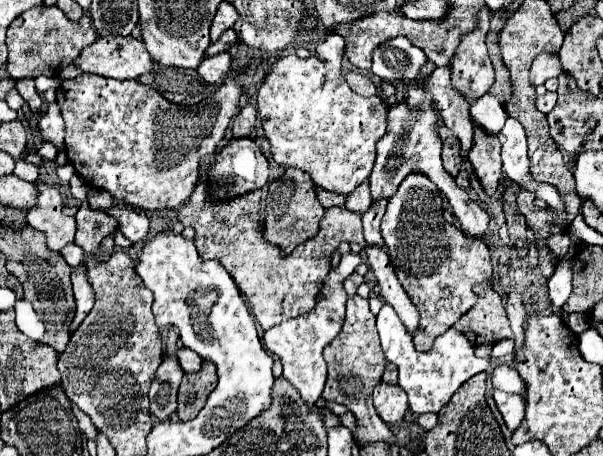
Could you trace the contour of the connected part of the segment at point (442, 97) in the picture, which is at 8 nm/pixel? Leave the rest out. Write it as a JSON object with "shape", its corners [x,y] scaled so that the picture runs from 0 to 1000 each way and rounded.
{"shape":[[[745,145],[721,149],[708,171],[708,184],[701,189],[701,197],[715,206],[715,219],[735,272],[748,281],[761,303],[765,333],[771,346],[784,316],[784,272],[778,254],[778,224],[768,219],[768,211],[761,211],[761,202],[755,202],[748,184],[748,149]]]}

